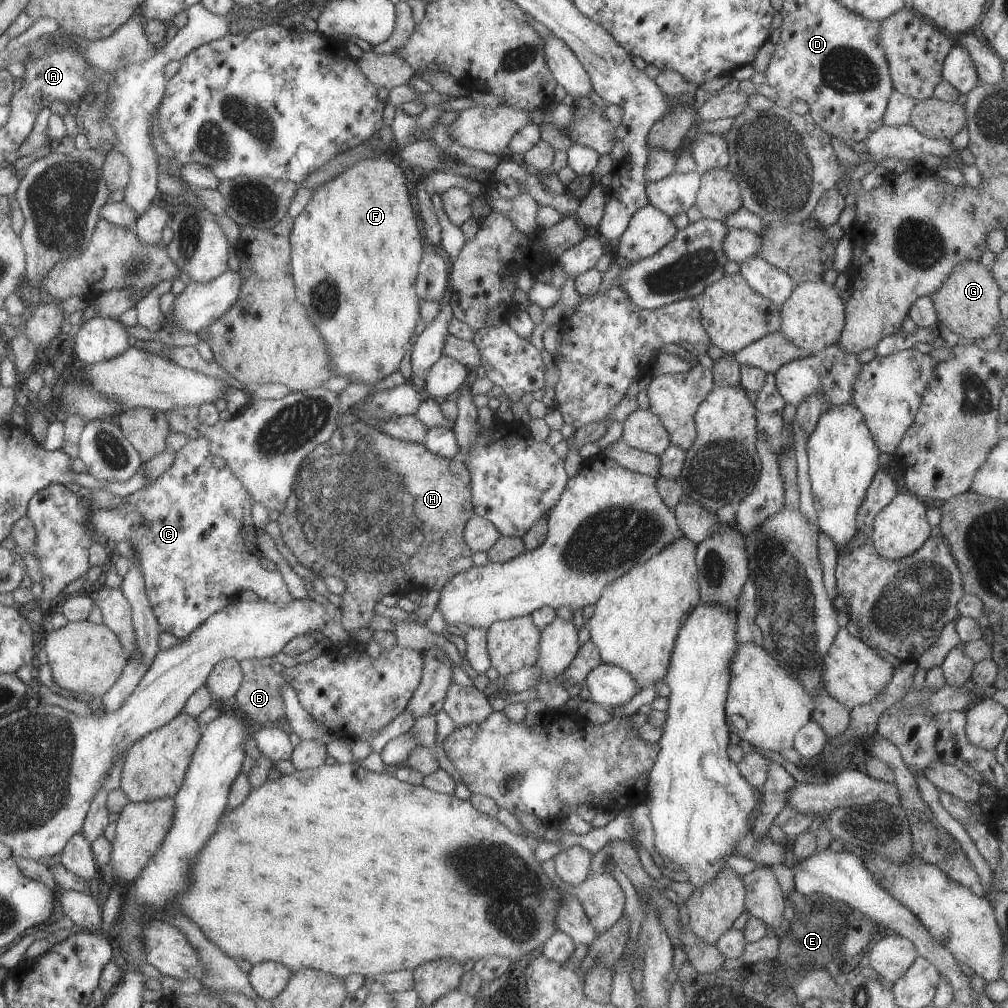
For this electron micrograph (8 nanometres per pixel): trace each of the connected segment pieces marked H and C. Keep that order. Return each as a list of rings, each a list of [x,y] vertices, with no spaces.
[[[355,421],[350,425],[337,426],[334,428],[329,440],[317,445],[301,461],[297,476],[290,486],[290,493],[286,500],[285,508],[279,512],[276,523],[279,525],[282,542],[295,556],[297,562],[311,569],[319,578],[336,576],[345,583],[345,591],[341,594],[340,604],[341,624],[348,632],[349,640],[355,640],[355,631],[359,628],[368,628],[373,618],[375,604],[385,594],[408,594],[415,591],[437,591],[458,572],[467,570],[472,564],[472,552],[465,542],[463,531],[465,523],[475,515],[473,512],[472,498],[470,493],[470,474],[461,459],[446,459],[429,452],[423,444],[402,441],[383,431],[368,427],[361,421]]]
[[[204,436],[197,437],[193,440],[188,440],[187,444],[180,448],[175,454],[173,462],[170,467],[163,474],[160,474],[155,480],[152,480],[148,485],[133,491],[131,494],[122,497],[122,503],[119,507],[114,509],[99,509],[92,508],[92,512],[89,517],[89,524],[91,526],[93,535],[96,538],[101,539],[106,544],[116,544],[117,542],[127,541],[136,556],[139,572],[141,573],[144,591],[155,615],[157,624],[159,625],[160,632],[169,633],[179,640],[184,639],[188,634],[197,628],[208,616],[211,616],[214,612],[221,610],[230,600],[237,597],[240,590],[251,590],[255,592],[261,601],[268,603],[289,604],[294,598],[289,594],[287,585],[282,581],[281,573],[278,570],[268,571],[263,569],[259,564],[261,558],[255,544],[256,539],[256,527],[252,521],[250,508],[254,503],[254,500],[250,498],[250,494],[247,489],[237,480],[236,476],[229,470],[229,467],[225,466],[222,469],[218,469],[213,465],[211,459],[212,454],[208,451],[207,441]]]

